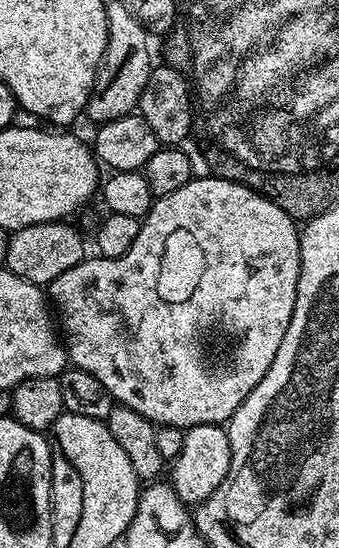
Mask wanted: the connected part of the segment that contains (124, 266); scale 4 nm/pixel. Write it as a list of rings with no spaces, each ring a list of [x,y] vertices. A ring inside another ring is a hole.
[[[207,174],[204,180],[192,178],[188,184],[181,186],[181,190],[173,190],[173,194],[158,197],[139,225],[137,242],[129,246],[125,255],[121,258],[99,256],[95,260],[85,258],[73,266],[73,270],[57,274],[57,278],[53,278],[49,285],[49,300],[57,313],[70,363],[93,374],[105,386],[105,390],[109,390],[116,405],[137,410],[156,426],[168,424],[186,430],[202,424],[223,424],[231,419],[237,406],[245,402],[253,386],[265,378],[265,370],[269,370],[273,354],[277,354],[277,346],[281,346],[281,338],[285,338],[285,330],[289,326],[289,318],[293,318],[293,306],[297,298],[299,234],[296,221],[285,214],[281,206],[244,184],[222,180],[214,174]]]

